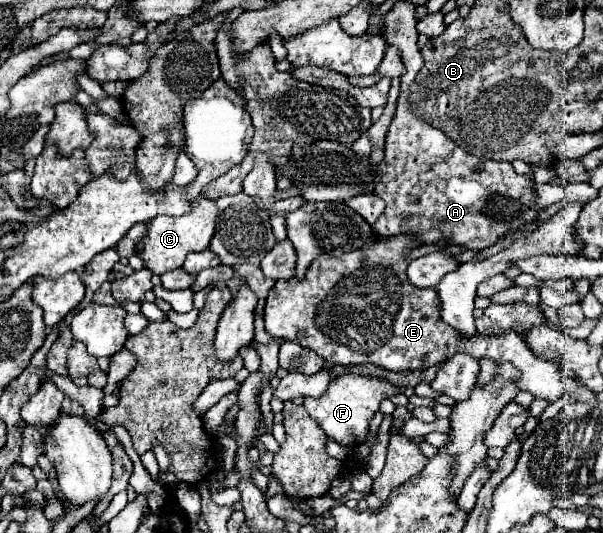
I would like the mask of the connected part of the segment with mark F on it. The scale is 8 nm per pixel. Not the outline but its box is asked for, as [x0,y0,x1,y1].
[304,374,398,448]

